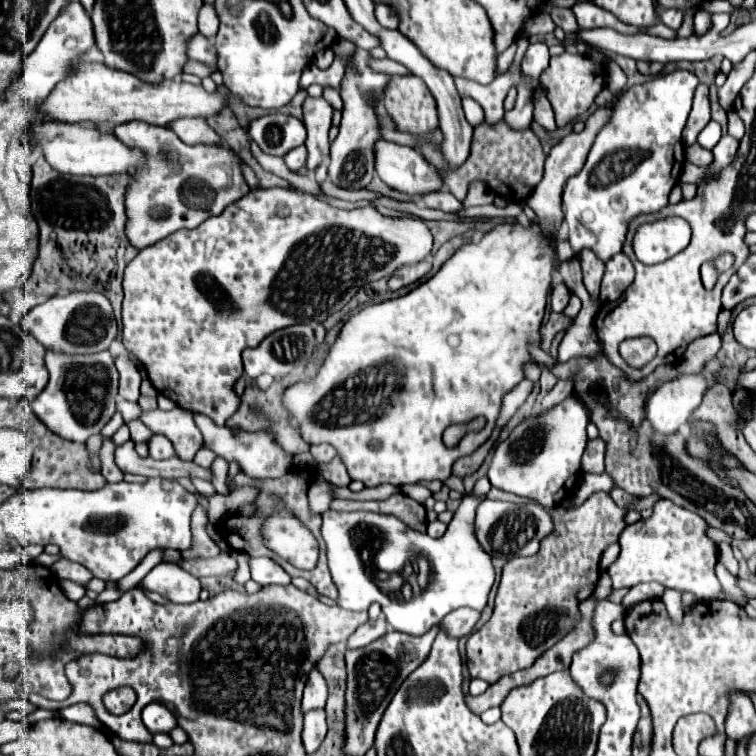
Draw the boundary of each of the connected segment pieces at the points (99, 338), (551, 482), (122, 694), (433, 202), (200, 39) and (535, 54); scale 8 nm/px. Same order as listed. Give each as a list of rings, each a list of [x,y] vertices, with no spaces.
[[[68,292],[54,296],[44,304],[32,308],[20,322],[22,330],[32,334],[46,348],[70,354],[92,354],[108,350],[118,334],[118,322],[112,312],[110,300],[102,292]]]
[[[570,396],[552,410],[538,416],[530,416],[530,420],[518,424],[512,436],[496,448],[488,470],[492,486],[504,492],[534,498],[546,508],[558,506],[558,502],[566,496],[566,492],[574,488],[576,478],[580,476],[580,458],[588,442],[588,420],[590,418],[586,406],[582,406],[582,402]]]
[[[116,688],[106,694],[106,708],[110,714],[124,714],[136,702],[136,694],[132,688]]]
[[[448,190],[428,192],[428,194],[420,196],[420,200],[422,200],[428,208],[438,208],[438,210],[442,210],[442,212],[458,212],[458,210],[462,210],[460,200],[456,200]]]
[[[202,34],[192,36],[192,40],[188,44],[188,56],[190,56],[190,60],[198,60],[198,62],[204,62],[210,66],[216,64],[216,60],[218,60],[218,54],[216,54],[212,40],[204,38]]]
[[[542,42],[530,44],[526,58],[522,62],[522,76],[524,78],[538,78],[542,74],[542,70],[548,68],[548,60],[550,60],[550,54],[548,54],[546,44],[542,44]]]

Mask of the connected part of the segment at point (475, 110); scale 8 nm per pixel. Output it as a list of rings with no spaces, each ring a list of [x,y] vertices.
[[[462,98],[462,106],[464,106],[464,114],[470,126],[478,126],[484,122],[484,110],[480,104],[476,104],[472,98]]]

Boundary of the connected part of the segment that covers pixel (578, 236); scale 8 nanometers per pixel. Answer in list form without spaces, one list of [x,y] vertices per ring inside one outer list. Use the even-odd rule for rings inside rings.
[[[674,70],[674,72],[666,74],[666,76],[648,80],[648,82],[644,82],[644,84],[640,84],[640,86],[632,86],[632,88],[614,104],[612,120],[610,120],[608,126],[604,126],[604,128],[598,132],[598,136],[596,136],[596,140],[594,140],[594,144],[592,144],[592,150],[590,150],[590,154],[588,154],[588,160],[586,160],[584,168],[582,168],[576,176],[572,176],[572,178],[566,182],[566,188],[564,188],[564,196],[562,196],[562,204],[566,206],[566,210],[564,210],[564,220],[568,222],[568,228],[570,228],[570,246],[572,246],[572,250],[574,250],[576,254],[578,254],[580,250],[588,248],[588,250],[592,250],[594,254],[598,254],[600,260],[610,260],[610,256],[614,256],[616,252],[622,250],[622,244],[624,244],[626,232],[628,232],[628,224],[630,224],[636,216],[640,216],[640,214],[654,214],[654,212],[662,210],[662,208],[668,204],[668,194],[670,194],[670,190],[674,188],[674,184],[678,182],[678,178],[680,178],[680,168],[682,168],[682,162],[684,162],[682,128],[684,128],[684,124],[686,124],[686,120],[688,120],[696,86],[698,86],[698,78],[696,78],[694,72]]]

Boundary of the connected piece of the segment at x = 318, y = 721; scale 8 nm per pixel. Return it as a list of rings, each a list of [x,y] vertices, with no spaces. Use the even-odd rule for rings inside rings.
[[[322,708],[310,710],[304,714],[304,732],[302,732],[302,742],[308,754],[316,752],[320,742],[326,736],[326,714]]]

